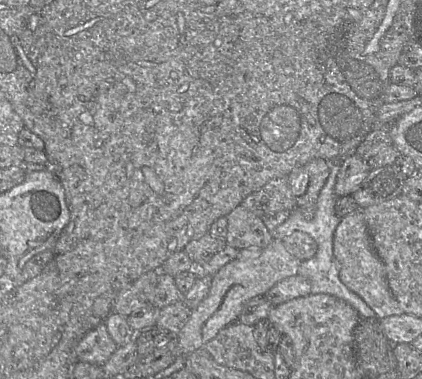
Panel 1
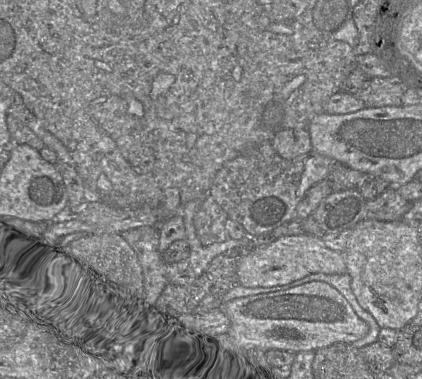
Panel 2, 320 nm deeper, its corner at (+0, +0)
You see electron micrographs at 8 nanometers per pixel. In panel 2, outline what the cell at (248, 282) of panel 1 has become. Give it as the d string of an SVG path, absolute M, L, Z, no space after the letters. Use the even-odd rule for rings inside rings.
M306 233L283 236L241 253L237 261L236 283L244 287L271 287L288 284L311 273L347 273L344 253L326 247L320 238Z

